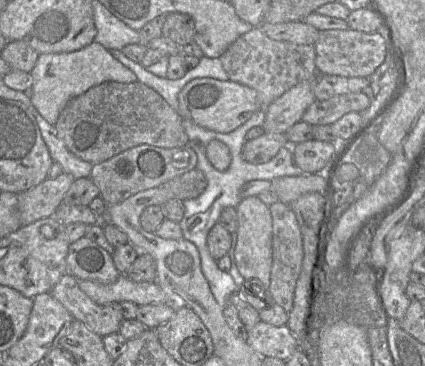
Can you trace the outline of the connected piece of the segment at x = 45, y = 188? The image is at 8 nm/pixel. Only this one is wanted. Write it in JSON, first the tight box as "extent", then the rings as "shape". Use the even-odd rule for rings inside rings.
{"extent":[18,172,75,226],"shape":[[[62,172],[56,178],[47,178],[40,184],[18,194],[18,207],[20,212],[20,225],[25,226],[41,218],[53,216],[58,206],[63,202],[64,196],[71,187],[75,178]]]}

